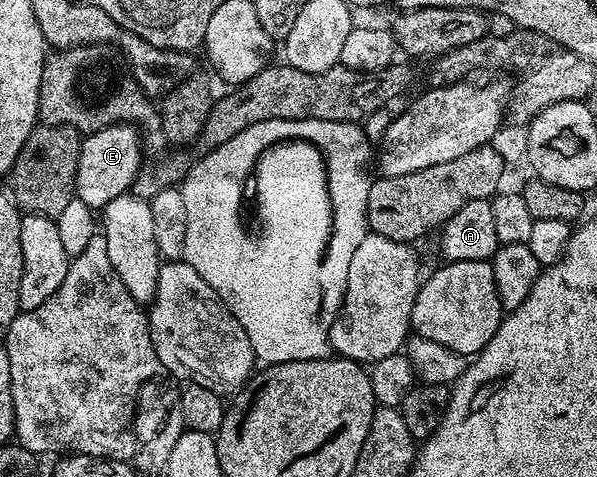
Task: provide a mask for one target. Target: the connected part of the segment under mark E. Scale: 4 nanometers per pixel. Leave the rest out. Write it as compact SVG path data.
M107 125L81 140L75 198L93 211L103 211L114 199L131 190L142 164L142 137L137 126Z

